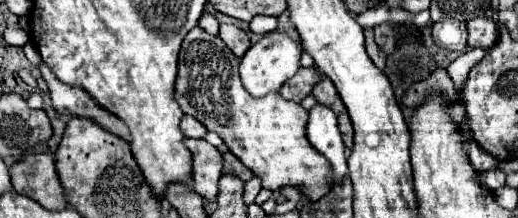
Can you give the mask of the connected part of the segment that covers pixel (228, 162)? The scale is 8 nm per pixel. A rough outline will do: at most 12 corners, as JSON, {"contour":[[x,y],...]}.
{"contour":[[224,153],[224,171],[238,175],[242,181],[254,177],[238,157]]}

